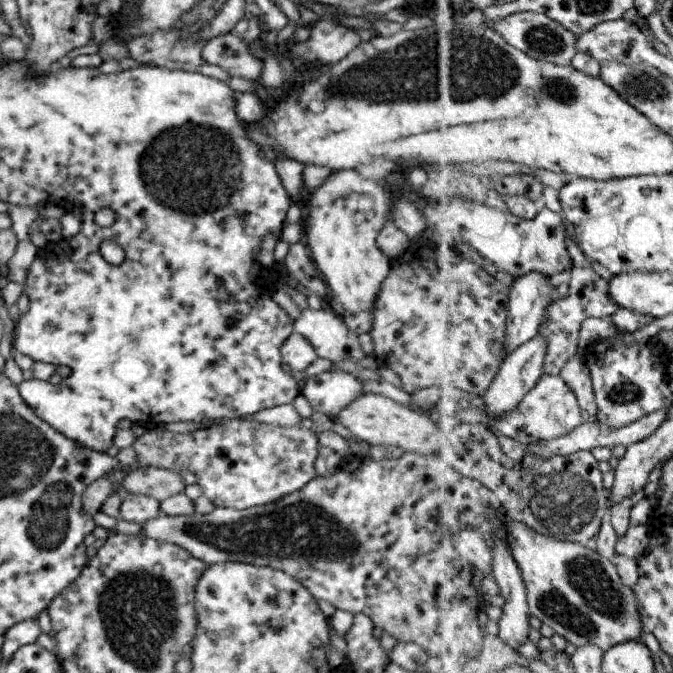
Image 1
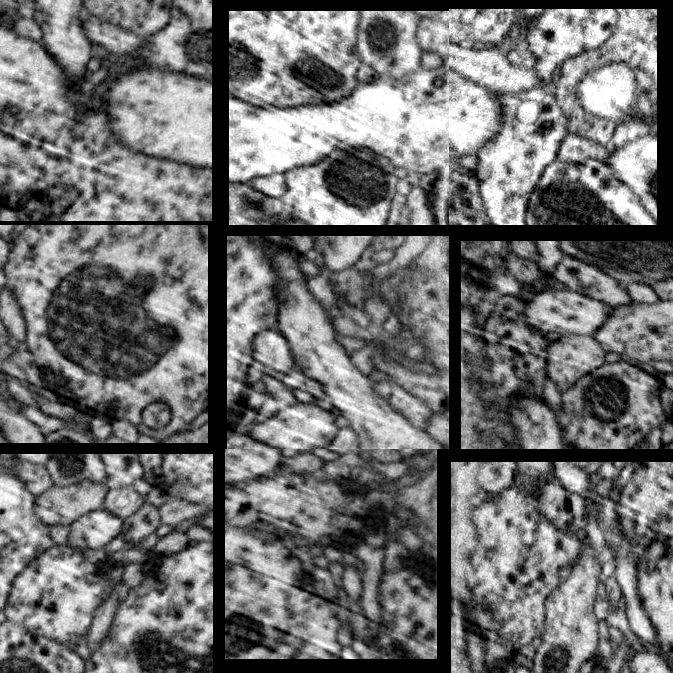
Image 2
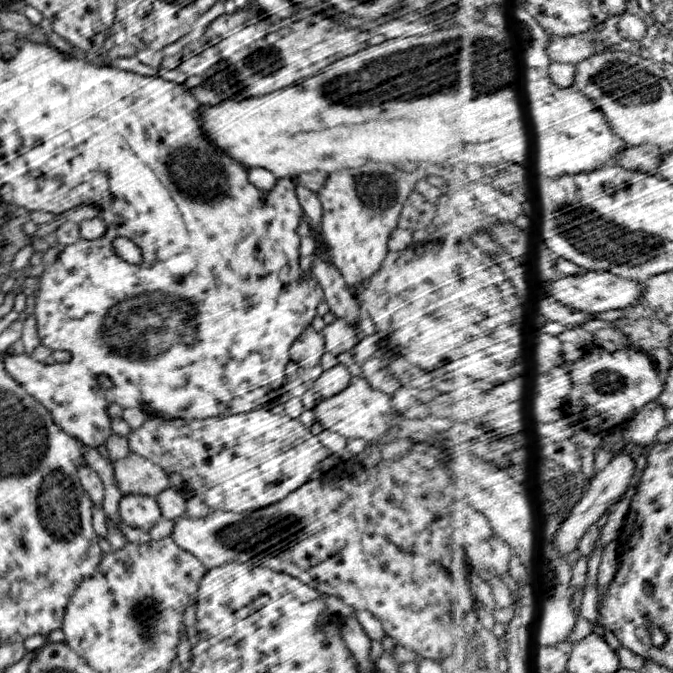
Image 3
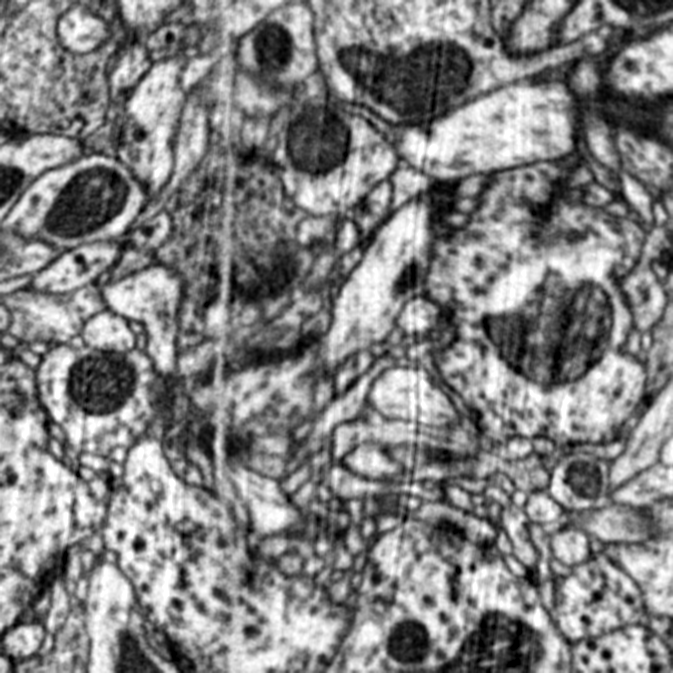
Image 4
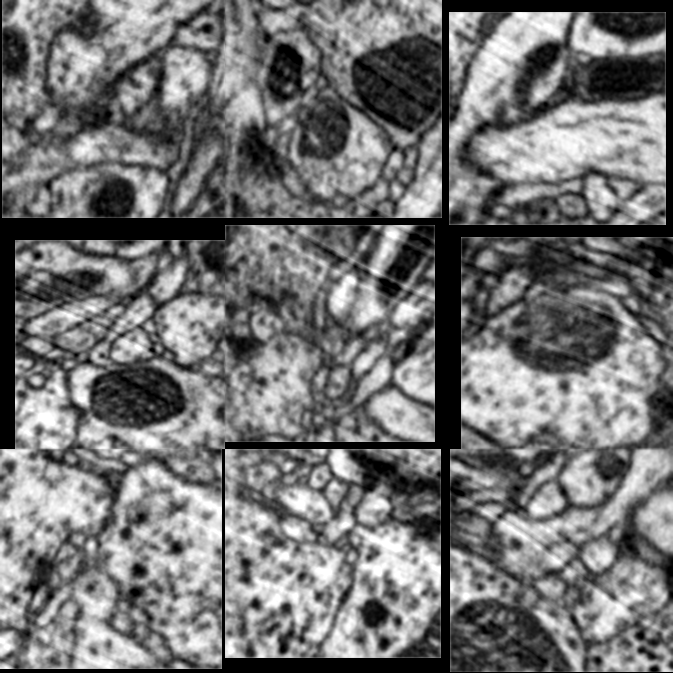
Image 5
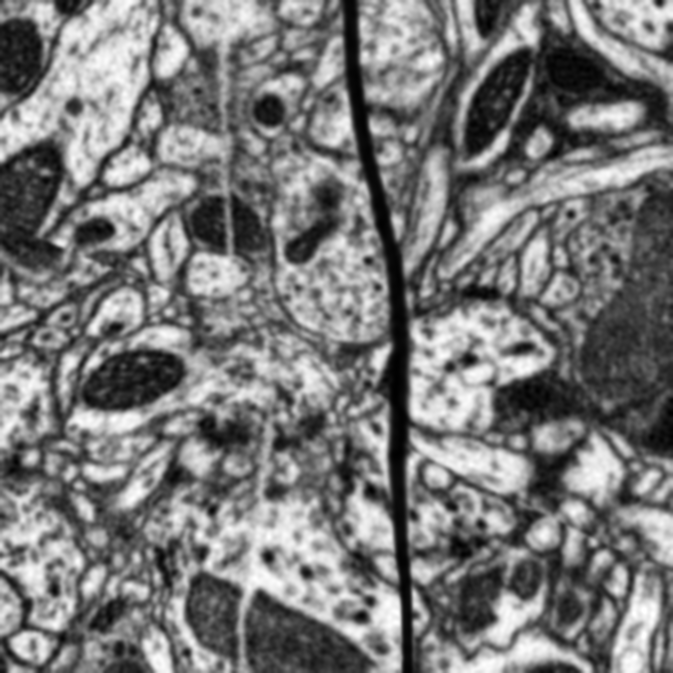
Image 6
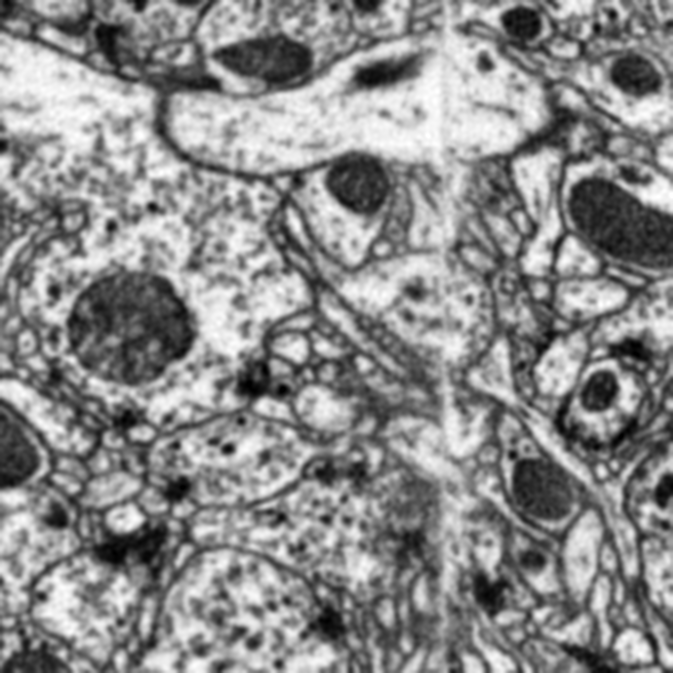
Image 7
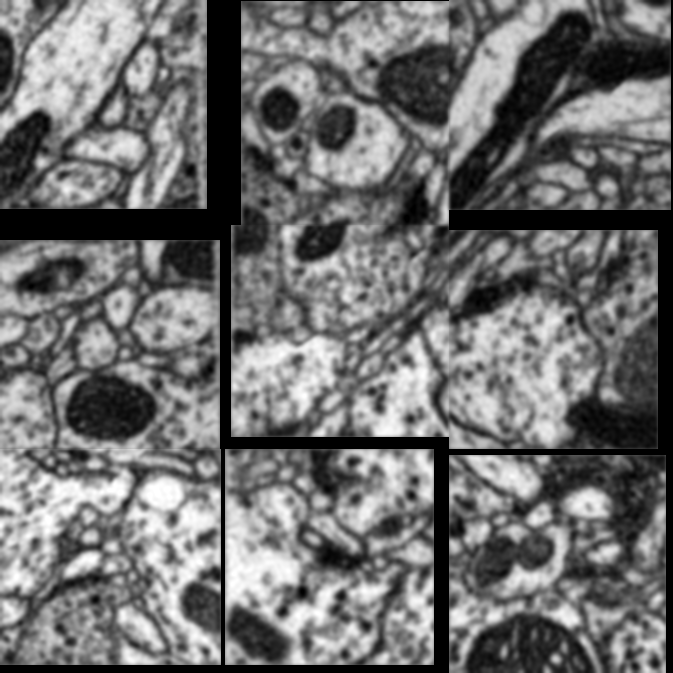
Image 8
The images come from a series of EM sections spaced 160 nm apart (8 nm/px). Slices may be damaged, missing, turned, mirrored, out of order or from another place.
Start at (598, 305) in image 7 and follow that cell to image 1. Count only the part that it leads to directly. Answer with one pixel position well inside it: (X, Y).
(658, 294)

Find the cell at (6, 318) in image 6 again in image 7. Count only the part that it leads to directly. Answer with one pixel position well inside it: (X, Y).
(574, 258)

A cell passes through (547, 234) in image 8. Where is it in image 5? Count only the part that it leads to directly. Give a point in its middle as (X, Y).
(654, 199)

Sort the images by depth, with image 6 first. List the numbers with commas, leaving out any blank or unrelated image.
6, 8, 5, 4, 2, 7, 3, 1

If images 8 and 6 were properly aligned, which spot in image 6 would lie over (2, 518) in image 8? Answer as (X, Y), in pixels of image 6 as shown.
(38, 532)

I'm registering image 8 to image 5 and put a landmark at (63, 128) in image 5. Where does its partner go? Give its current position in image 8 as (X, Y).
(29, 129)

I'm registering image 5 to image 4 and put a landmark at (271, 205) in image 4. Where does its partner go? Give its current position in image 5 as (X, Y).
(269, 212)

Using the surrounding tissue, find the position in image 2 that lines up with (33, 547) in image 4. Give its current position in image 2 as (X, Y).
(647, 575)

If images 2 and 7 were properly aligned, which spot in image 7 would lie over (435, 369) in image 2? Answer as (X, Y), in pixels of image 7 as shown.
(430, 355)

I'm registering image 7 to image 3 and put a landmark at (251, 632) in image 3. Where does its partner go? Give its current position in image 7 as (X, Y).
(240, 624)

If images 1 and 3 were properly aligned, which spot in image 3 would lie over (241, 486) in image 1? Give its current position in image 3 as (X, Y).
(246, 489)

